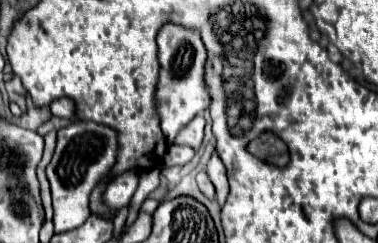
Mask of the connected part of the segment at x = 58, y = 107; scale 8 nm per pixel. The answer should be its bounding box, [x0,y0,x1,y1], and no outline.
[50,98,74,120]

